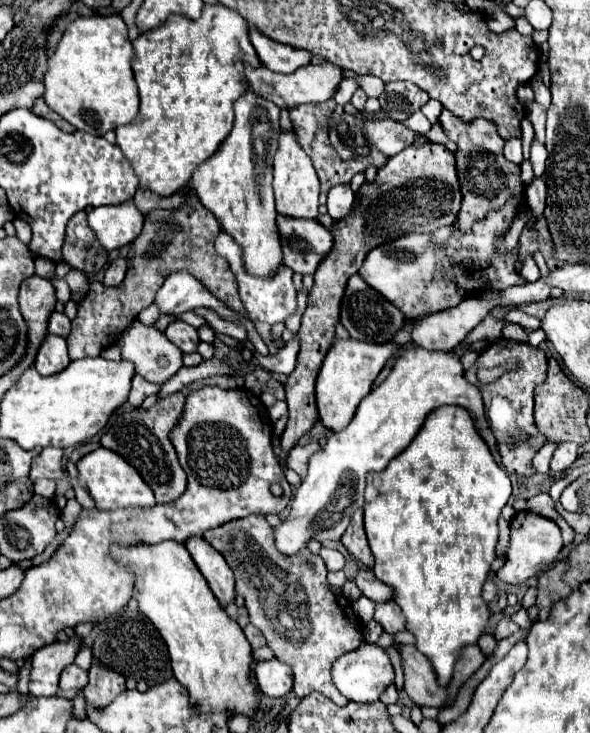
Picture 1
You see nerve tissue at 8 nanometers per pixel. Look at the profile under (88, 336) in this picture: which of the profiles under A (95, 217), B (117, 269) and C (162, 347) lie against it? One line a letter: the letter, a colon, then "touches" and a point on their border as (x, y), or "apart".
A: touches (140, 231)
B: touches (123, 278)
C: touches (124, 329)

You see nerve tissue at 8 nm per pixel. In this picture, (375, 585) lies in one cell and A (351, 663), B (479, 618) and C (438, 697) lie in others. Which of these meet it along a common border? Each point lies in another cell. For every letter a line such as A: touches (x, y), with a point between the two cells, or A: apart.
A: apart
B: touches (384, 582)
C: apart

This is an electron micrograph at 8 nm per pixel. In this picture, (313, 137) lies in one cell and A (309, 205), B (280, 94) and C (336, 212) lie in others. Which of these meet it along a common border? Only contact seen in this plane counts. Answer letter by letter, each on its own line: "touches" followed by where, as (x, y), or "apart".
A: touches (312, 165)
B: touches (311, 103)
C: touches (331, 188)

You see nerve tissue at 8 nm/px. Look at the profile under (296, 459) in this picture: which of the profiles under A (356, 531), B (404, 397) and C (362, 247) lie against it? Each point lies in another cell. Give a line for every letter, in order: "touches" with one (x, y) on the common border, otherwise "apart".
A: apart
B: touches (308, 463)
C: touches (287, 452)

